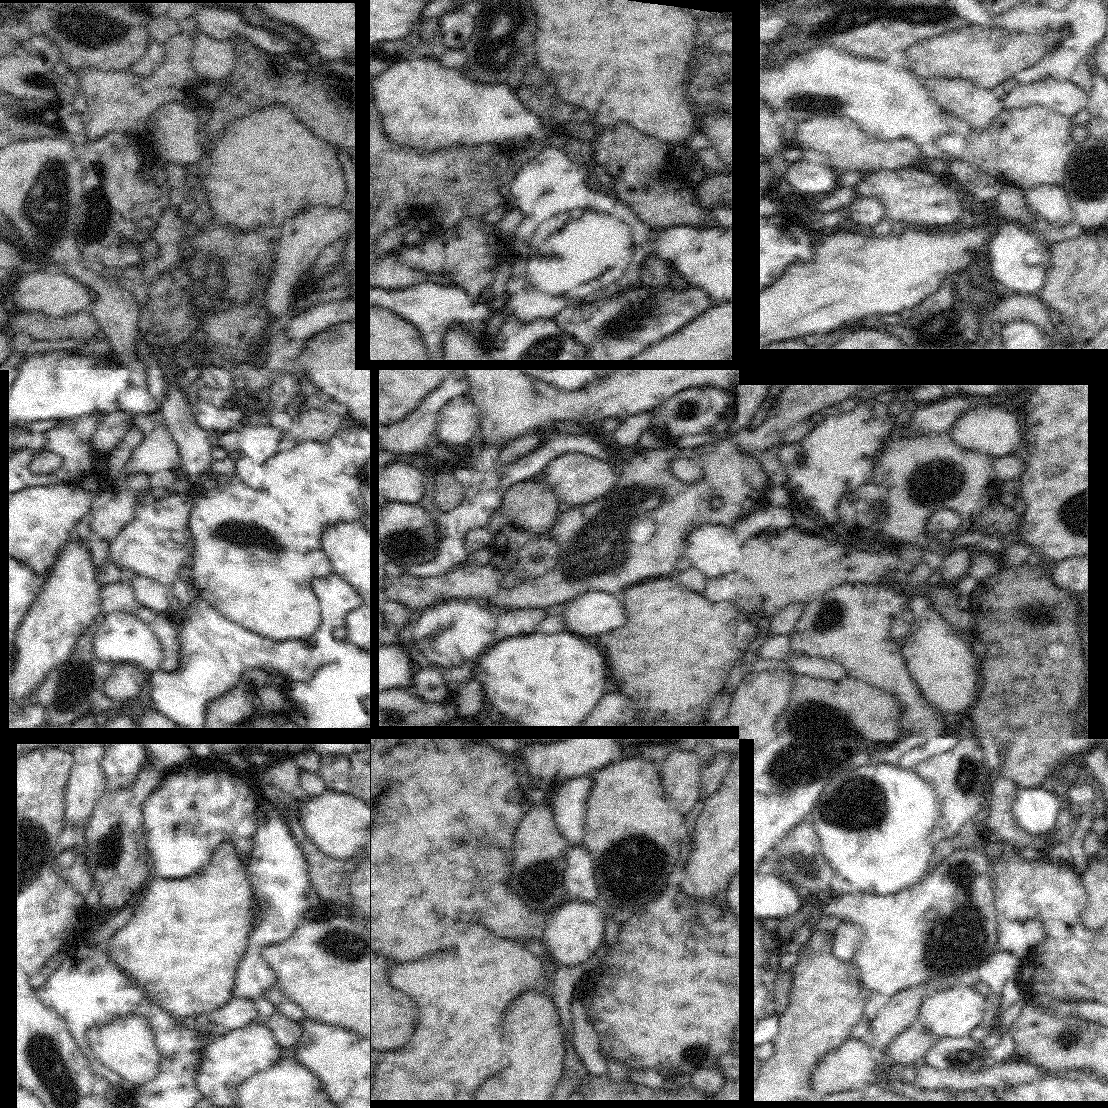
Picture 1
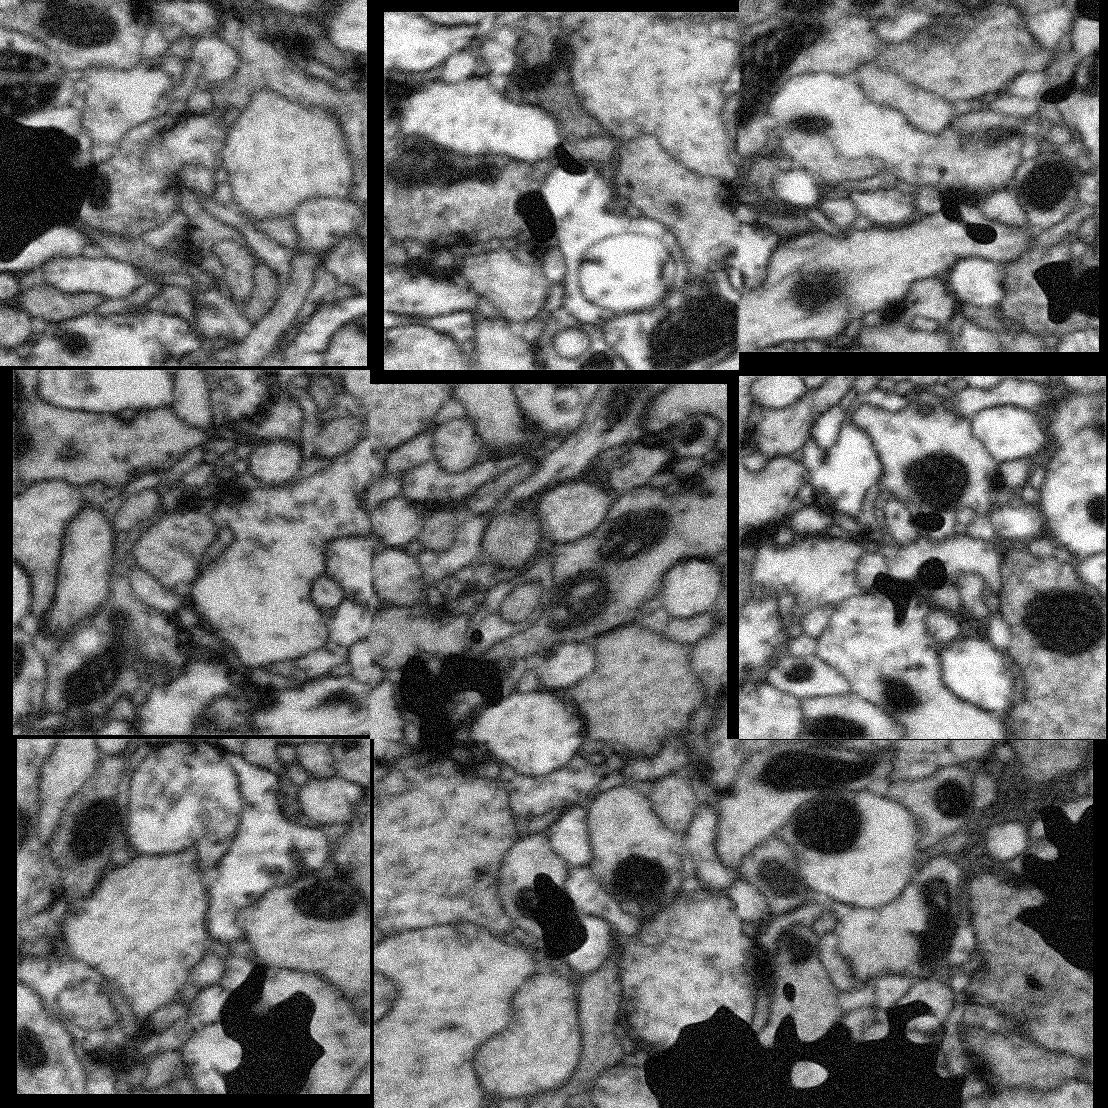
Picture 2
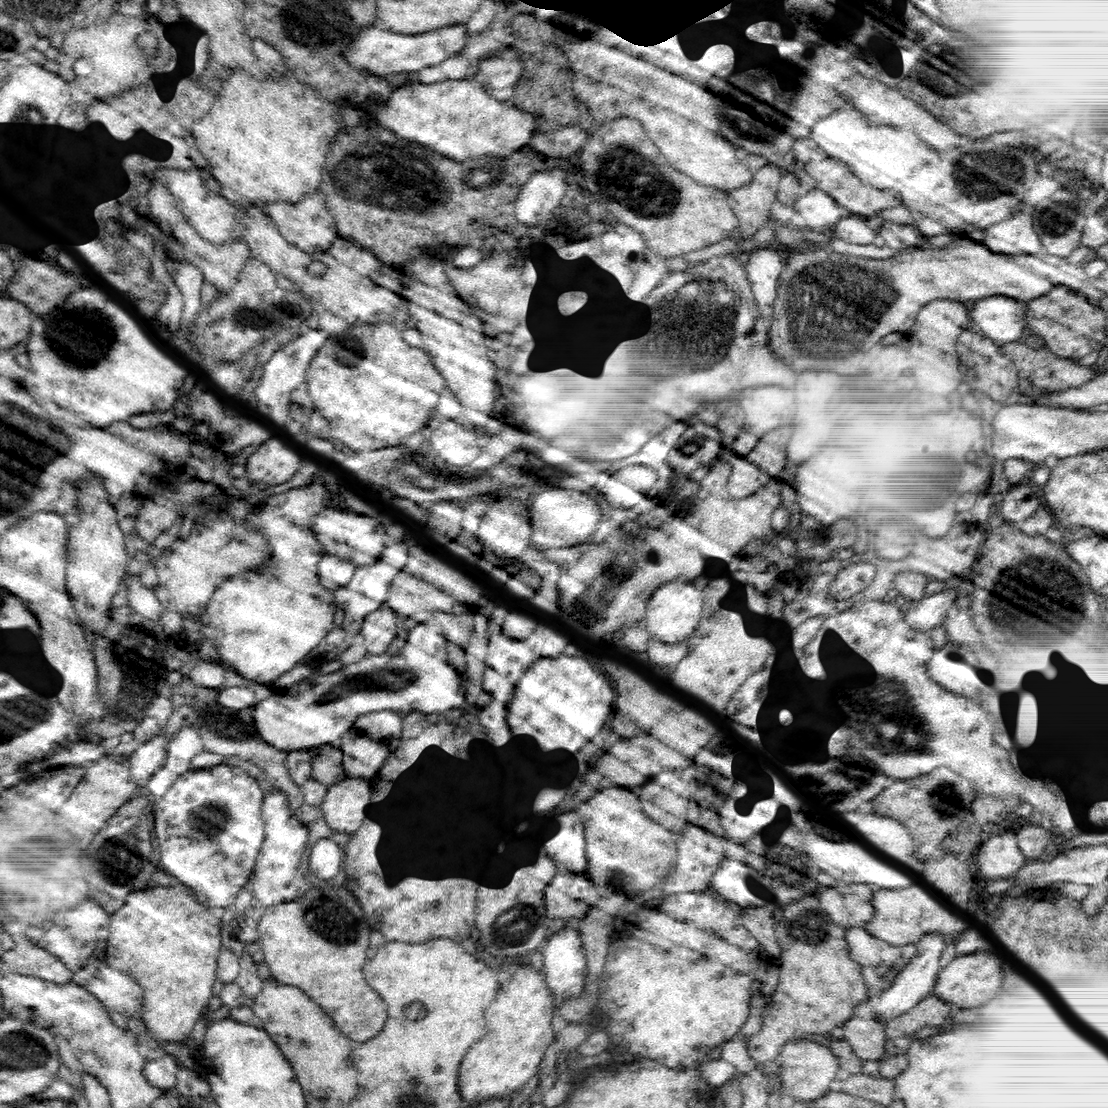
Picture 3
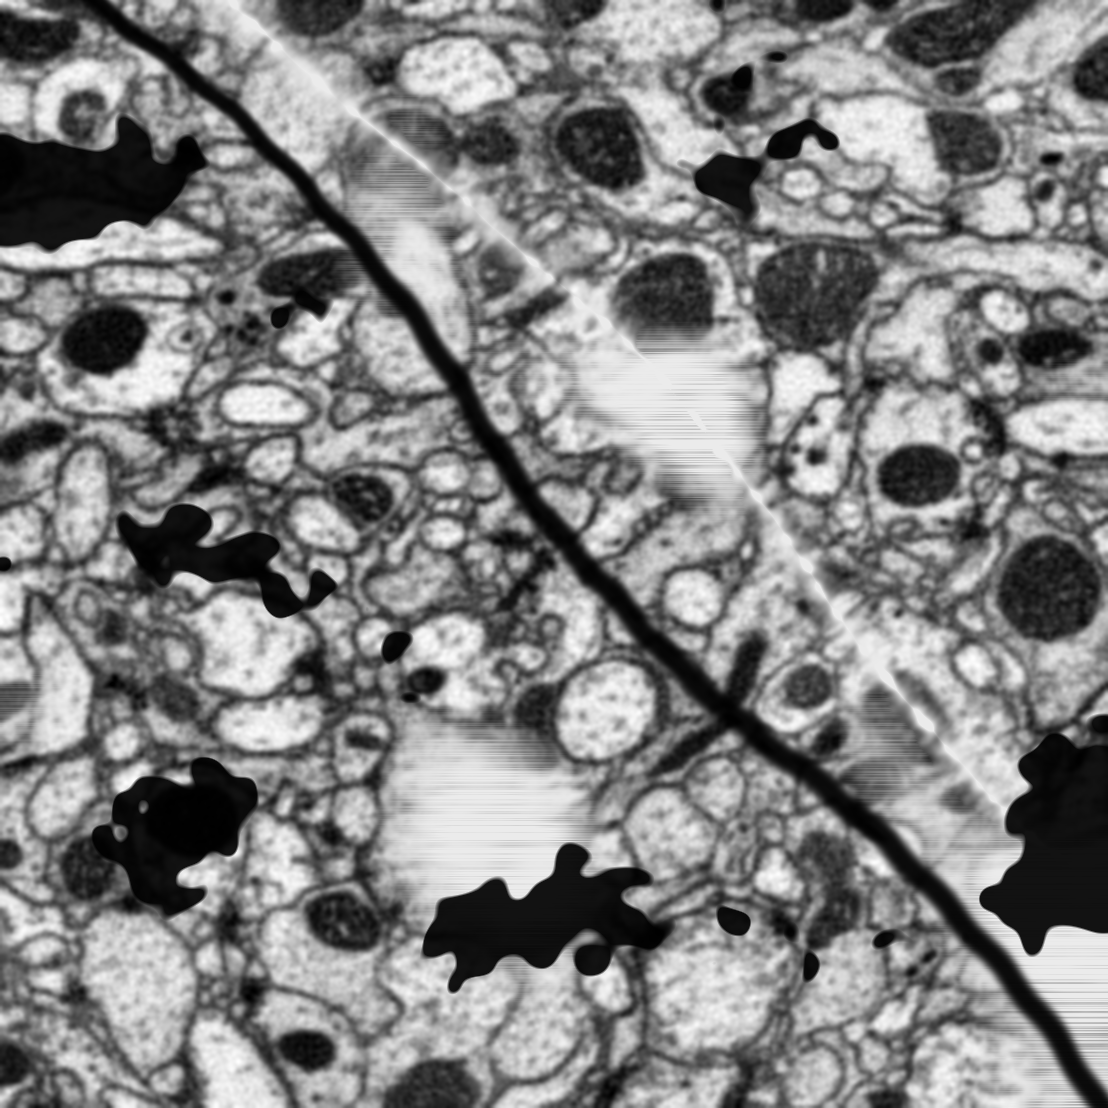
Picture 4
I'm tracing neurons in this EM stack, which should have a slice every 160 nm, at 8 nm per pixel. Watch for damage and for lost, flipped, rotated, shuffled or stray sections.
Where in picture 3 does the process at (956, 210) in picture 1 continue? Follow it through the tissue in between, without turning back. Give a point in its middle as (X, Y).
(900, 238)

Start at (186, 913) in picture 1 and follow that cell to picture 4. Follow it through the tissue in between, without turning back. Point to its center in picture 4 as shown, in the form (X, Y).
(135, 969)

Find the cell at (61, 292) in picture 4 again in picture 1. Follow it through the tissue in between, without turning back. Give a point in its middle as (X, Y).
(79, 326)

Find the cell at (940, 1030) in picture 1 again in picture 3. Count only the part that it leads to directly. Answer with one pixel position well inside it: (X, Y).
(972, 981)

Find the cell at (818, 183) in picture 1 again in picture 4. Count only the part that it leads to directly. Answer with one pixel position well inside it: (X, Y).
(800, 183)

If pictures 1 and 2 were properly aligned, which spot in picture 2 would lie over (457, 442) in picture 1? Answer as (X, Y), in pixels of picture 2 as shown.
(454, 477)

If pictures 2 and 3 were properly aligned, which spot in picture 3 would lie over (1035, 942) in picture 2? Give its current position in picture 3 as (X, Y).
(1055, 961)

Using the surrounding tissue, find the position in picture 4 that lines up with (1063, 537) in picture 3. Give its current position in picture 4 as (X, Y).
(1073, 536)

